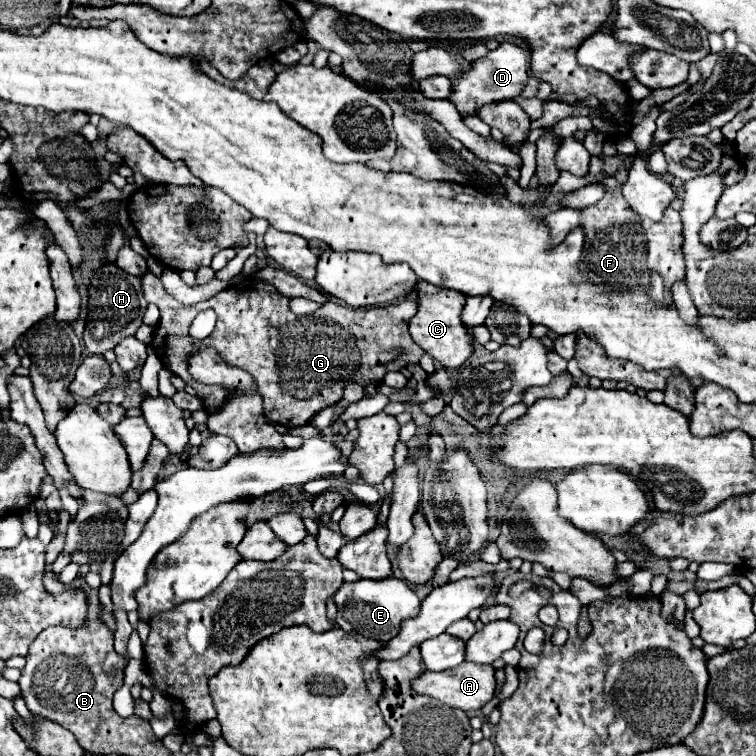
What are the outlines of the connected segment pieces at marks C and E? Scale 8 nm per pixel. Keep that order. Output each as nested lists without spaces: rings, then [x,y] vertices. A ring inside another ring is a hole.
[[[418,282],[418,312],[410,320],[410,334],[414,342],[426,350],[434,360],[438,360],[444,368],[458,368],[462,366],[474,352],[472,336],[468,334],[460,314],[466,302],[466,296],[460,292],[452,292],[448,288],[436,288],[430,284]]]
[[[398,578],[384,580],[358,580],[342,584],[342,588],[334,594],[338,608],[344,606],[342,628],[346,632],[360,632],[364,638],[374,638],[382,644],[390,642],[398,632],[404,620],[416,618],[420,614],[420,598],[416,592]]]

